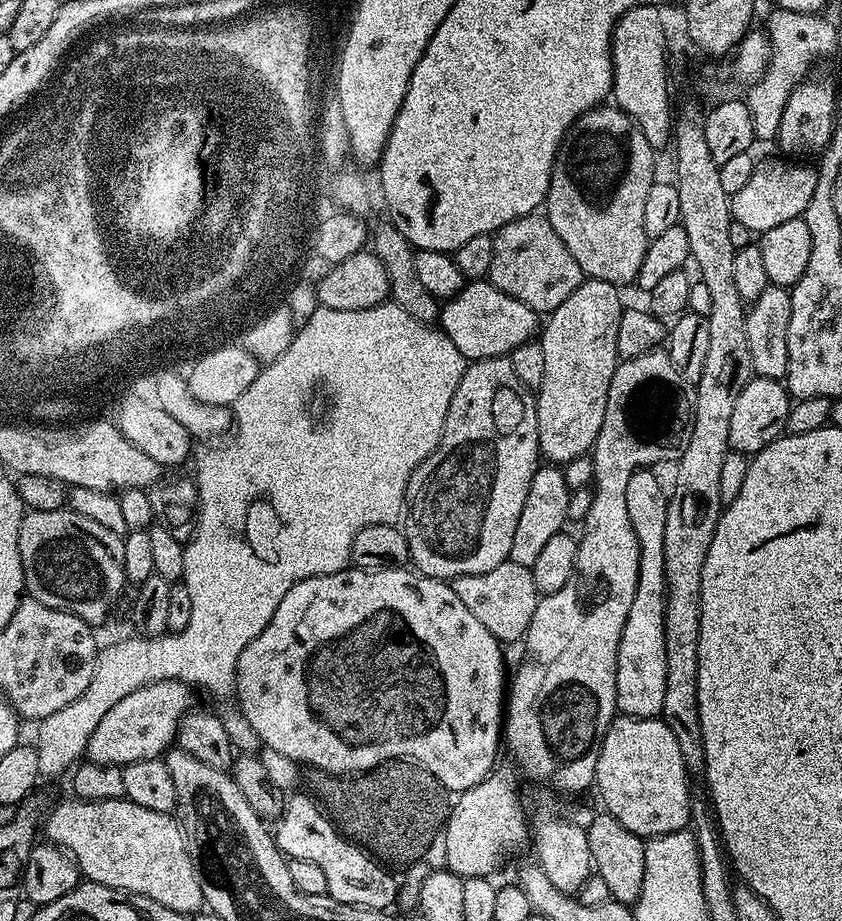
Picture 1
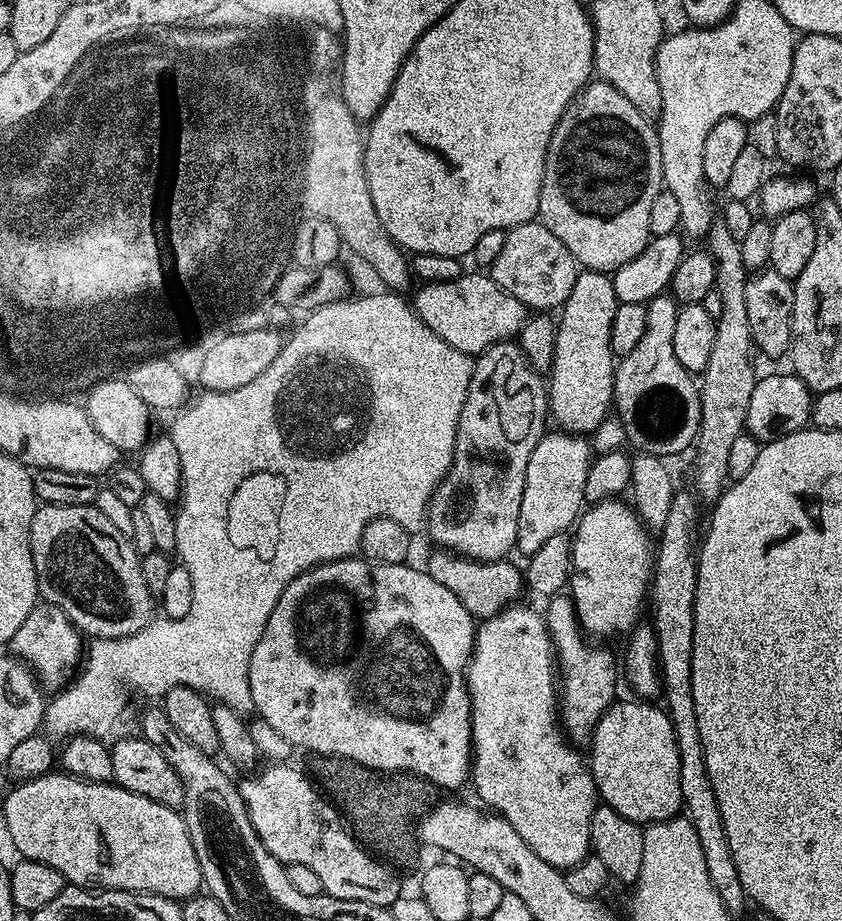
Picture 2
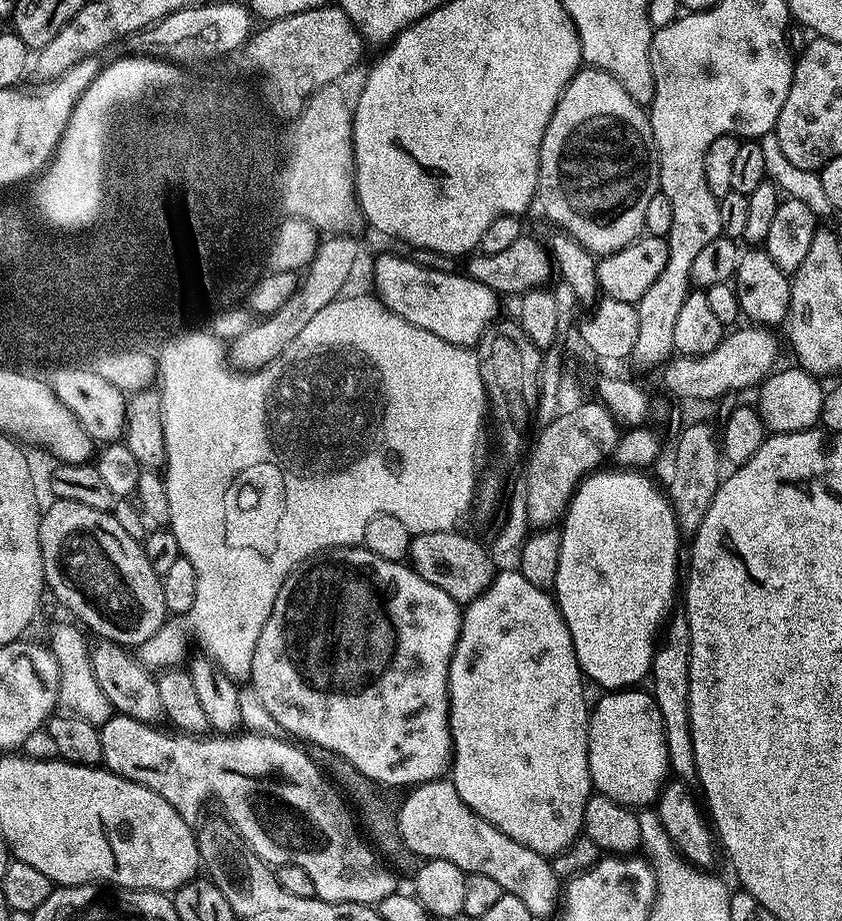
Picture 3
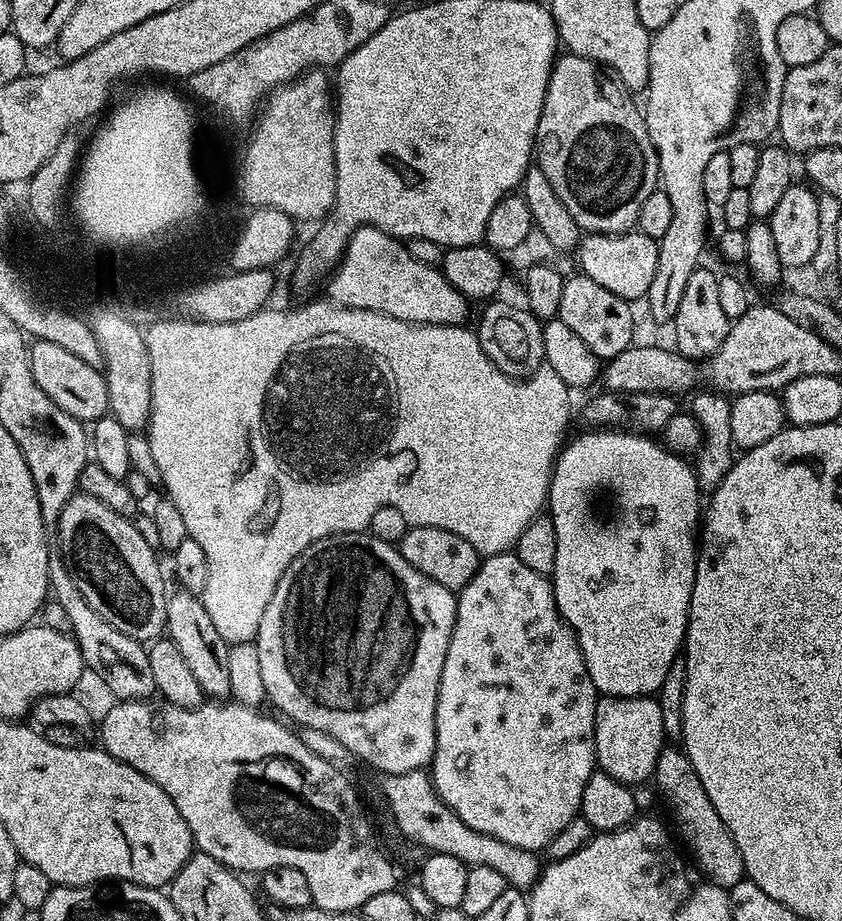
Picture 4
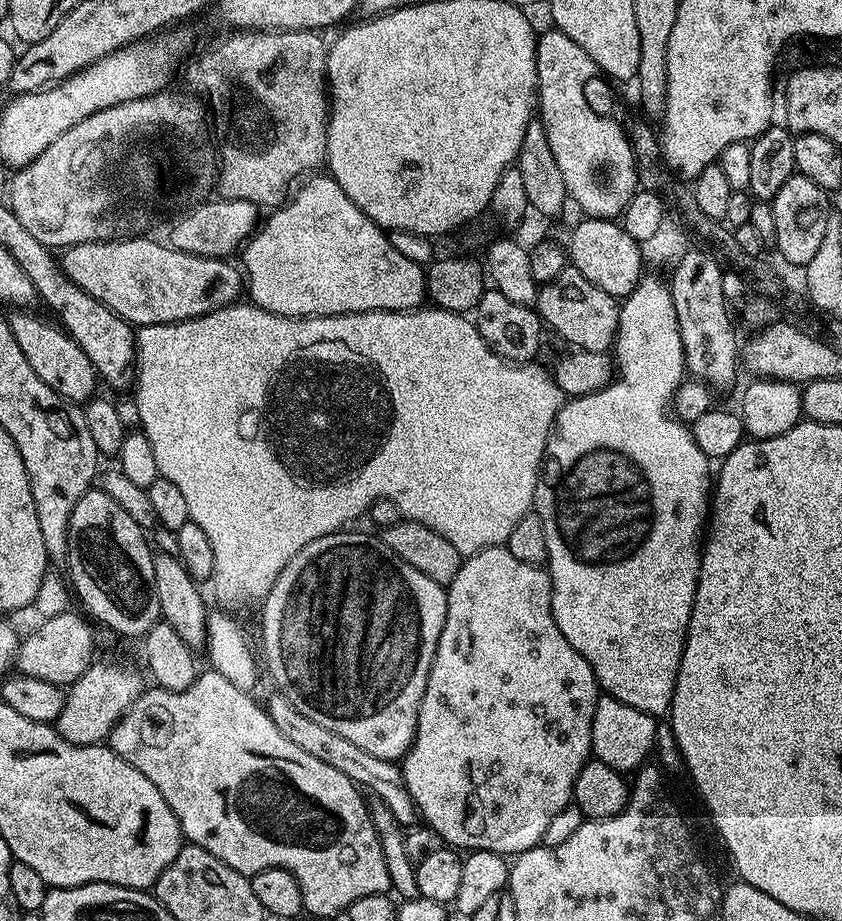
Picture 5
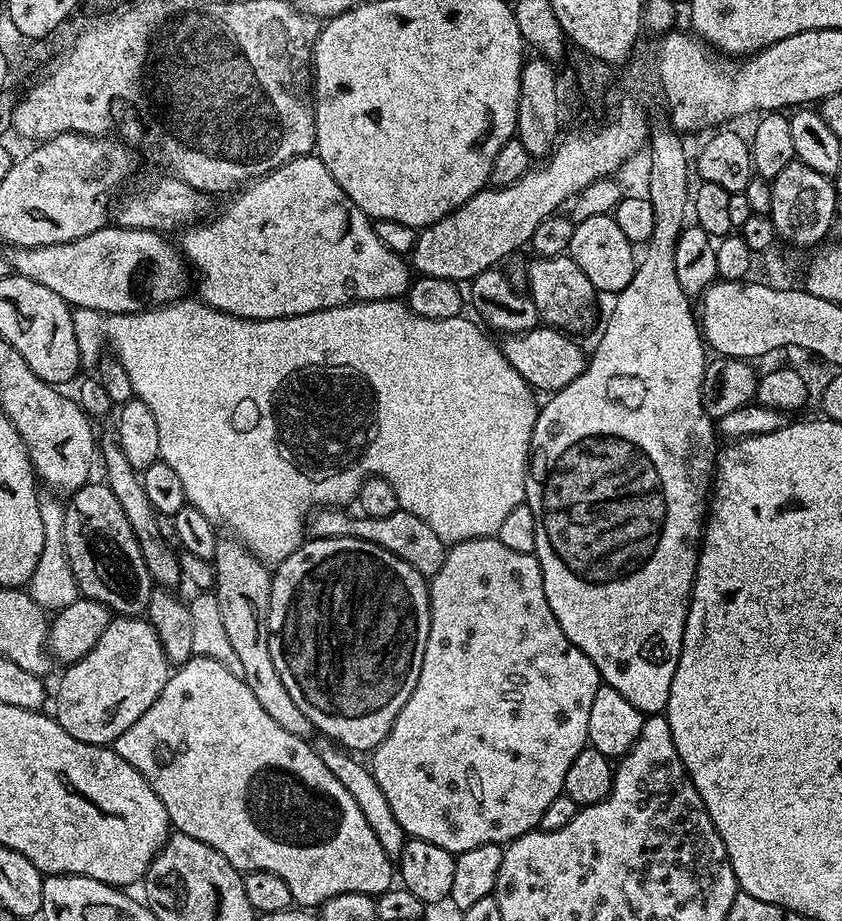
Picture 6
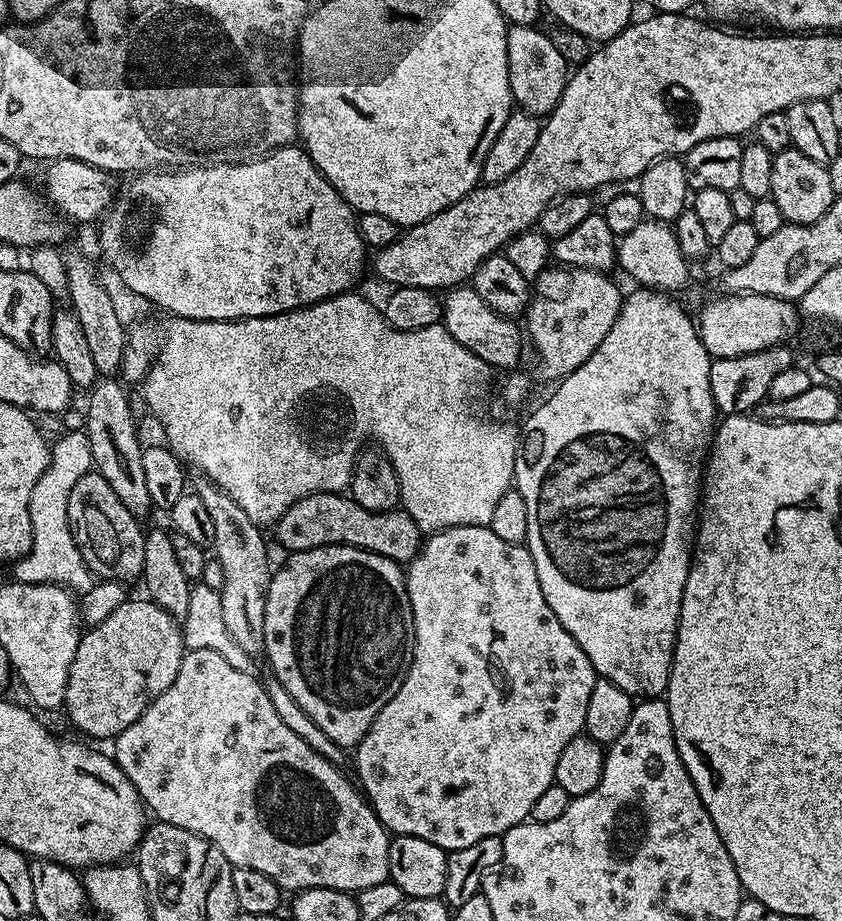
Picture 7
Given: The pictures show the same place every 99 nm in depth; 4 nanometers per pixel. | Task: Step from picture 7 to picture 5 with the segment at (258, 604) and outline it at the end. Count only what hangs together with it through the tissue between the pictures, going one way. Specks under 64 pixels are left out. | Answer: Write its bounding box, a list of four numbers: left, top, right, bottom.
[266,691,417,826]

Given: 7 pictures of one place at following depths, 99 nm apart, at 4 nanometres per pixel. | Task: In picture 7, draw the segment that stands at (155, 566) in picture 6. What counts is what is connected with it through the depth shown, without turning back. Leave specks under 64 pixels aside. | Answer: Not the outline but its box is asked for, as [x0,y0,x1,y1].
[83,378,153,518]

